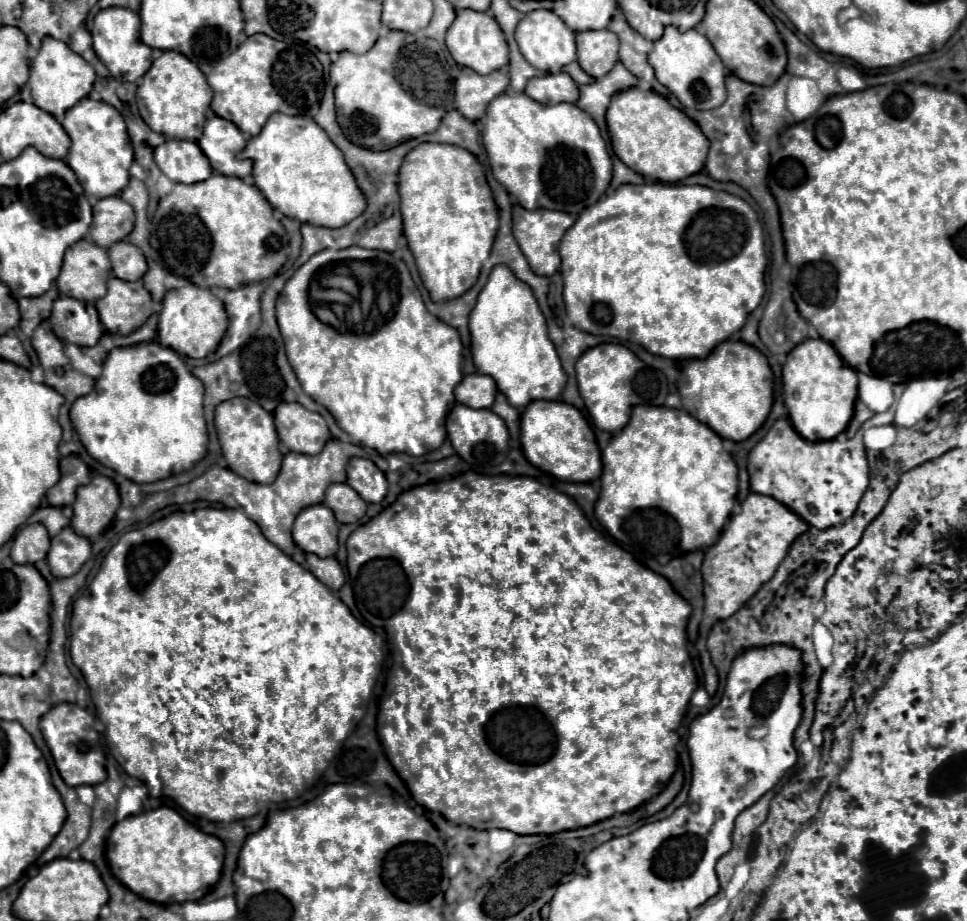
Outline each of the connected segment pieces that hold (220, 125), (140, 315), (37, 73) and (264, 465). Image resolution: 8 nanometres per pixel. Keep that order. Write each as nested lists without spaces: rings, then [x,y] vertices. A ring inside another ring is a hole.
[[[212,116],[210,120],[206,120],[204,134],[198,140],[198,146],[208,156],[212,170],[236,178],[250,176],[252,162],[238,158],[238,154],[246,146],[246,136],[232,122],[220,116]]]
[[[110,278],[106,296],[87,303],[96,307],[104,328],[120,336],[128,336],[144,326],[152,314],[152,298],[148,290],[144,290],[142,280],[126,282]]]
[[[44,38],[42,48],[30,66],[28,86],[32,92],[34,104],[38,108],[46,110],[48,114],[52,114],[58,122],[62,122],[66,110],[90,94],[94,78],[96,78],[94,68],[82,56],[72,52],[66,42],[60,42],[54,38]]]
[[[232,398],[216,406],[216,430],[230,470],[258,484],[272,484],[276,480],[276,474],[280,472],[282,450],[270,412],[260,408],[250,398]]]

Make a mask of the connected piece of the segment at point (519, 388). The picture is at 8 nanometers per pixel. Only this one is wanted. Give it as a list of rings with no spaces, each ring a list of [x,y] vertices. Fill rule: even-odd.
[[[506,264],[494,266],[486,286],[470,312],[472,360],[480,374],[494,378],[498,390],[516,408],[532,400],[558,400],[566,386],[558,352],[548,338],[546,318],[538,308],[532,288],[518,280]]]

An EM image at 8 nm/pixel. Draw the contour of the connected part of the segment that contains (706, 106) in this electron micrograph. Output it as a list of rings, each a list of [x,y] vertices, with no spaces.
[[[668,26],[660,40],[654,42],[654,50],[648,54],[648,62],[652,62],[656,80],[666,86],[684,108],[692,110],[712,110],[722,106],[726,100],[726,68],[720,62],[718,54],[712,50],[712,44],[704,34],[696,30],[680,32]]]

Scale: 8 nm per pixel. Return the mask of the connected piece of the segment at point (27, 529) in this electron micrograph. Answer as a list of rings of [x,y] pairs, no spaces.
[[[28,524],[18,530],[10,558],[20,564],[36,564],[38,560],[44,560],[50,550],[50,536],[48,530],[42,524]]]

